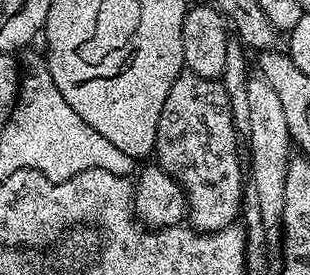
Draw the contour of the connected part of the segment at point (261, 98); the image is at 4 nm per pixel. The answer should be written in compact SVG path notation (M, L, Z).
M260 74L251 75L247 84L248 143L250 143L248 182L256 194L256 202L260 205L260 222L264 222L267 245L274 246L279 243L282 230L284 182L288 180L288 166L292 159L292 141L288 130L288 121L284 115L284 105L280 103L280 97L276 95L276 90L272 90L272 86L268 86L268 82Z

